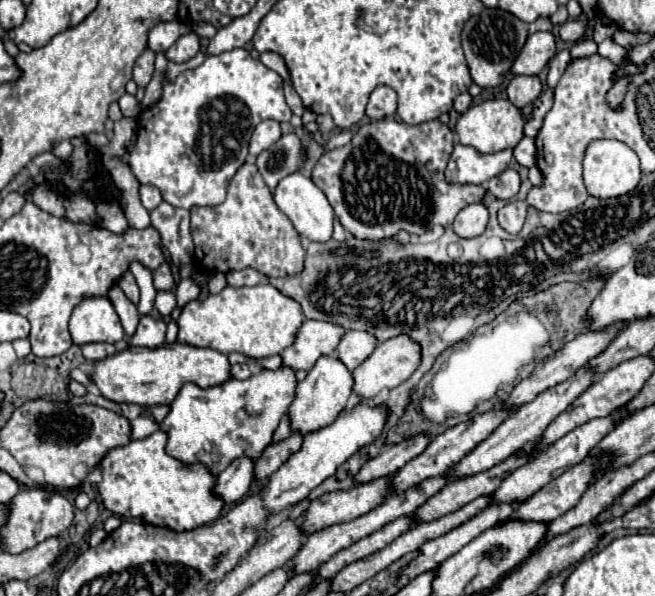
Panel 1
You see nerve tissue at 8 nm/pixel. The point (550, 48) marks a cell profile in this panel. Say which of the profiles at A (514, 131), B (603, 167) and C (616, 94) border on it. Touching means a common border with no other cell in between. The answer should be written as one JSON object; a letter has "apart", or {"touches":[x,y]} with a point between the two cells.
{"A":"apart","B":"apart","C":"apart"}

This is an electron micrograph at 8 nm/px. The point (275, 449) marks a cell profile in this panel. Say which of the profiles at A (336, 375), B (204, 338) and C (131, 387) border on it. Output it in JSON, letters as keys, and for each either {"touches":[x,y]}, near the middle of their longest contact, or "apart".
{"A":{"touches":[298,432]},"B":"apart","C":"apart"}

